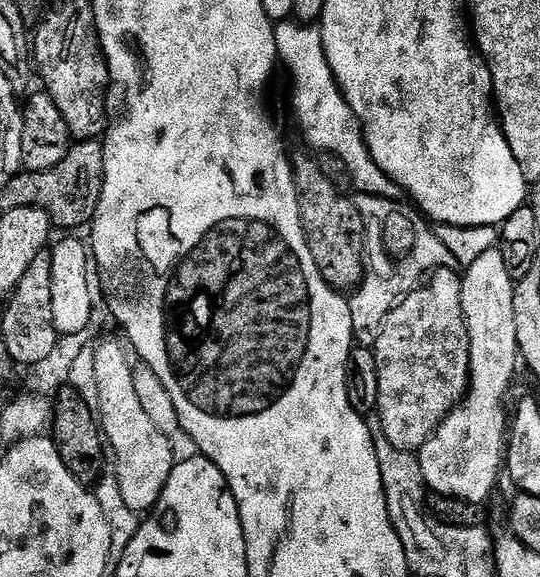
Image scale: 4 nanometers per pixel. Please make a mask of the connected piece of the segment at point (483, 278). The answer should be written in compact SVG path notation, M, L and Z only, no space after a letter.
M499 249L486 252L486 256L481 256L479 260L474 260L474 264L466 267L462 274L462 312L466 316L466 328L470 336L470 372L472 378L468 382L468 392L464 399L460 401L460 405L456 406L446 417L444 423L436 429L435 434L430 436L430 440L418 452L420 463L422 464L422 476L424 477L425 487L432 494L441 494L447 498L457 498L463 502L475 502L477 504L487 503L487 498L491 496L492 489L496 486L500 474L502 478L502 467L506 462L506 443L510 438L510 414L504 411L504 401L508 398L508 389L512 386L512 373L516 370L516 362L518 366L518 355L520 353L520 345L518 344L518 328L514 328L514 292L516 291L516 282L510 276L510 272L506 272L506 262L502 260Z

